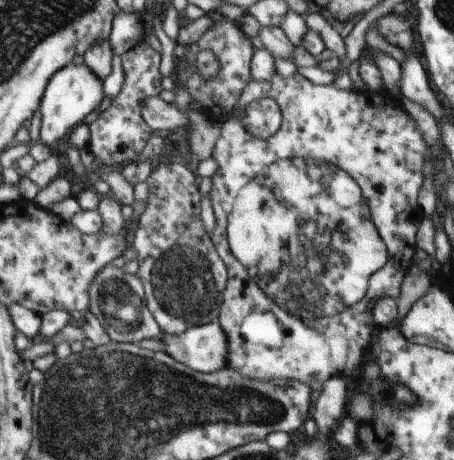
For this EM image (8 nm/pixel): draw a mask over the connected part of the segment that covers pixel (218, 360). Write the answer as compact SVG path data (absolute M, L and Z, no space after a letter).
M220 321L193 326L181 336L166 334L168 352L203 373L217 373L232 362L232 341Z

